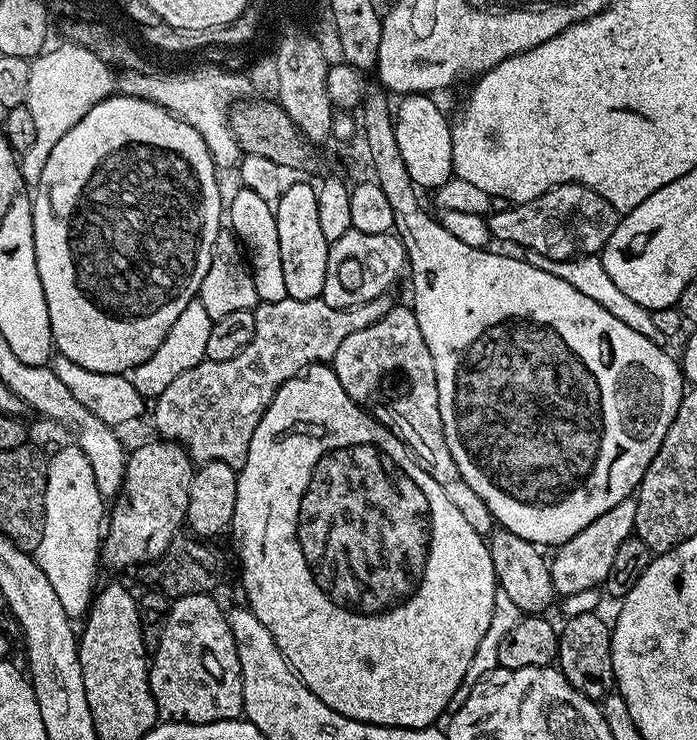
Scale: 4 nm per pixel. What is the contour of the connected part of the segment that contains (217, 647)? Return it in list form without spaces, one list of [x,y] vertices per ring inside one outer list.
[[[203,592],[178,596],[171,601],[160,646],[151,657],[148,670],[150,690],[156,703],[156,715],[161,721],[173,724],[209,724],[238,720],[244,716],[242,670],[238,662],[238,650],[225,609],[220,609],[216,598],[215,595]]]

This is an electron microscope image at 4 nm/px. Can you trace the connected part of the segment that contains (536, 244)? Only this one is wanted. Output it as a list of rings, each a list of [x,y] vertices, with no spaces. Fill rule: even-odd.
[[[554,184],[546,194],[525,204],[513,204],[507,210],[493,211],[487,217],[493,241],[509,240],[520,250],[536,250],[554,260],[597,255],[606,246],[610,234],[614,234],[621,217],[606,198],[581,184]]]

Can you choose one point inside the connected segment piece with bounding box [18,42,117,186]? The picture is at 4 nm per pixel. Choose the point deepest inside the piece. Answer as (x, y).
(66, 82)

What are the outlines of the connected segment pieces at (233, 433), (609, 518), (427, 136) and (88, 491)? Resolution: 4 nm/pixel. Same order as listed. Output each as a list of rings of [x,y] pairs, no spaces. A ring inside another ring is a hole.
[[[385,294],[366,302],[357,308],[335,308],[321,298],[319,300],[289,300],[278,302],[257,303],[254,311],[254,338],[234,358],[226,362],[214,362],[205,359],[194,370],[186,370],[160,396],[155,397],[156,409],[152,412],[152,420],[161,437],[174,440],[186,449],[197,465],[208,462],[226,462],[232,468],[239,470],[244,464],[246,454],[250,450],[250,438],[254,438],[254,426],[266,414],[266,406],[278,390],[295,376],[299,376],[309,364],[331,362],[334,354],[338,354],[338,346],[346,342],[354,330],[362,330],[374,322],[378,322],[391,308],[394,300]]]
[[[629,498],[618,502],[618,506],[610,506],[606,514],[594,518],[586,530],[574,534],[570,542],[559,545],[555,549],[556,557],[551,557],[552,584],[557,593],[563,596],[576,596],[579,592],[588,592],[605,583],[610,574],[610,565],[618,554],[622,542],[633,539],[636,531],[636,502]]]
[[[423,92],[404,94],[399,97],[400,105],[397,103],[394,108],[398,150],[402,150],[402,162],[406,162],[406,170],[410,174],[412,183],[420,190],[441,188],[454,175],[452,170],[452,124],[444,117],[443,110],[432,99],[431,95]]]
[[[80,452],[60,453],[52,464],[48,488],[48,519],[44,521],[42,538],[34,555],[42,574],[50,578],[50,586],[54,586],[57,591],[58,599],[62,601],[62,610],[66,610],[66,614],[73,618],[88,615],[94,589],[97,587],[96,563],[99,565],[102,560],[100,546],[105,524],[106,498],[98,490],[90,462],[84,460]]]

